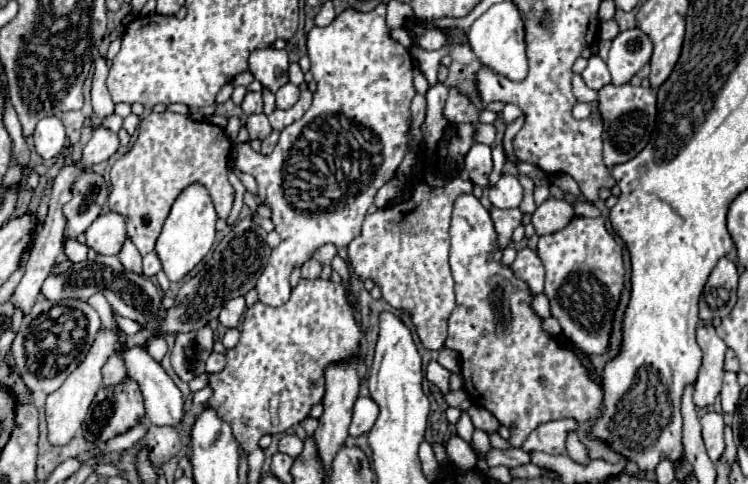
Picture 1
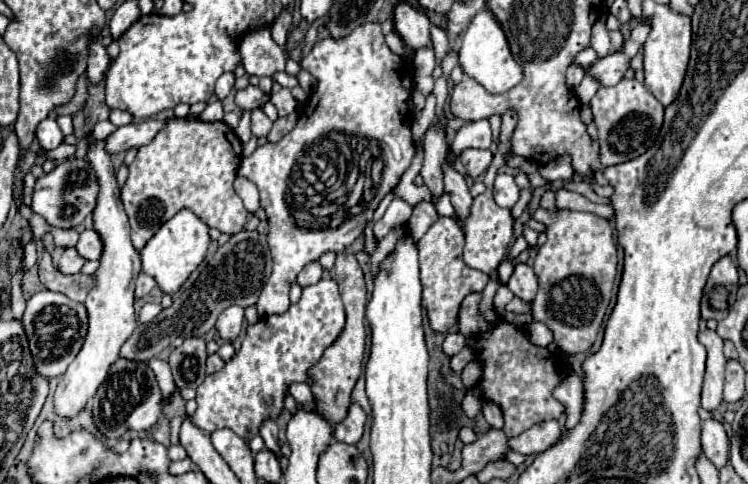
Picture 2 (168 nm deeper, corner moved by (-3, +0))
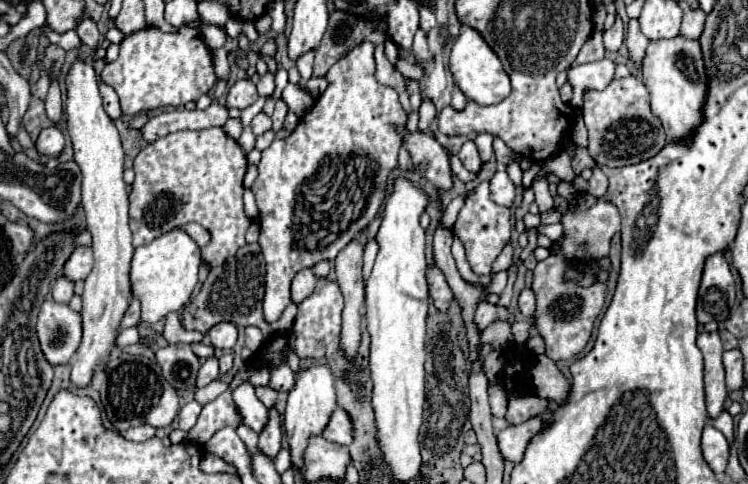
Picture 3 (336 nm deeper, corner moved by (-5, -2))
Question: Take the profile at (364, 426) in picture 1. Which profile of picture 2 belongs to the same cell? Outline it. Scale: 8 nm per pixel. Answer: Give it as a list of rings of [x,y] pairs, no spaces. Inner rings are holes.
[[[353,403],[349,407],[349,411],[347,411],[347,417],[333,427],[333,439],[349,443],[349,445],[355,445],[361,439],[361,435],[363,435],[365,419],[367,419],[365,411],[359,409],[359,405]]]

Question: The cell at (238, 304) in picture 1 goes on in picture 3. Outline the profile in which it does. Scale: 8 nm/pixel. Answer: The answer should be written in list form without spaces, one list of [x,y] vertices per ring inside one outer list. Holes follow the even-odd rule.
[[[217,323],[217,327],[213,327],[209,331],[213,347],[223,349],[223,351],[229,351],[229,349],[235,347],[237,335],[239,333],[237,333],[237,325],[235,323]]]

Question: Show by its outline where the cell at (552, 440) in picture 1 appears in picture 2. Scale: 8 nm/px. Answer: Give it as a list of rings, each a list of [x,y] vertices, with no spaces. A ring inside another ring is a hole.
[[[543,421],[519,433],[517,437],[507,439],[507,447],[521,455],[537,455],[549,445],[553,445],[553,441],[557,441],[559,437],[561,437],[561,425],[557,421]]]

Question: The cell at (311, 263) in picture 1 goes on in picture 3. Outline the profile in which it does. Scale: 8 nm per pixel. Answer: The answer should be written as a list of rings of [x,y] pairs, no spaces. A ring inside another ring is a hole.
[[[301,269],[291,283],[291,299],[295,303],[301,303],[305,297],[313,293],[315,283],[317,283],[317,275],[311,269]]]

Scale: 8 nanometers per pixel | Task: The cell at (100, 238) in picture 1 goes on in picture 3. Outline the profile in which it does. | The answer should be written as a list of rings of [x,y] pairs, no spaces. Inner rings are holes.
[[[75,247],[75,251],[65,263],[65,277],[71,281],[79,281],[79,279],[85,279],[91,269],[93,269],[93,249]]]

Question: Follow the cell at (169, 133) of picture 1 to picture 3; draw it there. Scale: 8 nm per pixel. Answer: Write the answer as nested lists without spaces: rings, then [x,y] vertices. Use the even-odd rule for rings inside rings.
[[[211,127],[211,129],[201,129],[201,131],[177,131],[177,133],[171,133],[171,135],[163,137],[163,139],[159,139],[159,141],[155,141],[155,143],[149,143],[149,145],[147,145],[145,149],[141,149],[139,155],[135,157],[133,169],[135,169],[135,181],[133,181],[131,193],[129,193],[129,225],[131,225],[131,231],[133,231],[133,245],[135,245],[135,247],[147,245],[147,243],[151,243],[155,237],[159,237],[159,235],[163,235],[163,233],[167,233],[167,231],[171,231],[171,229],[175,229],[175,227],[183,227],[185,223],[191,223],[191,221],[203,225],[203,227],[209,229],[209,233],[211,233],[211,243],[209,243],[207,247],[203,247],[203,261],[209,261],[211,267],[221,265],[227,257],[235,255],[235,251],[237,251],[239,247],[245,245],[245,231],[247,231],[247,227],[249,227],[249,223],[251,223],[249,217],[247,217],[245,211],[243,211],[243,175],[245,175],[245,169],[247,169],[247,159],[245,159],[243,149],[239,147],[239,143],[237,143],[235,139],[231,139],[231,137],[223,131],[223,127]]]

